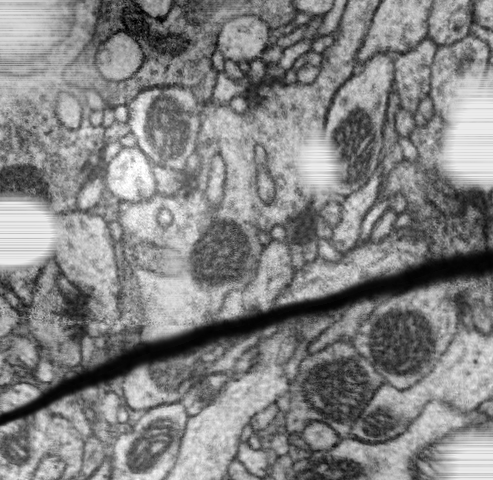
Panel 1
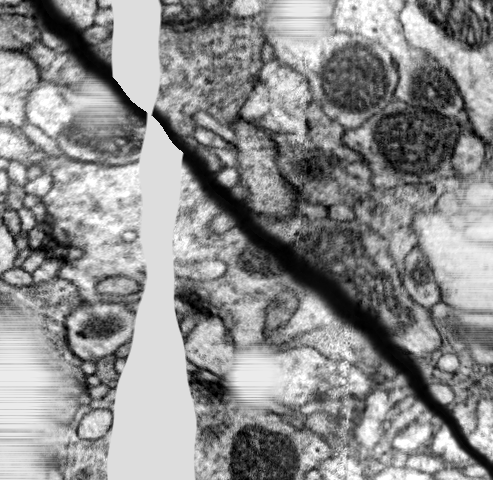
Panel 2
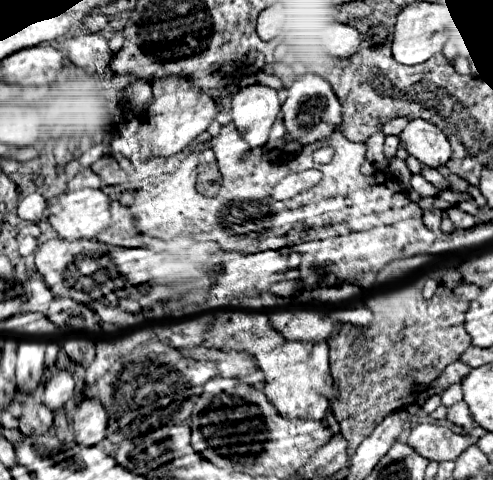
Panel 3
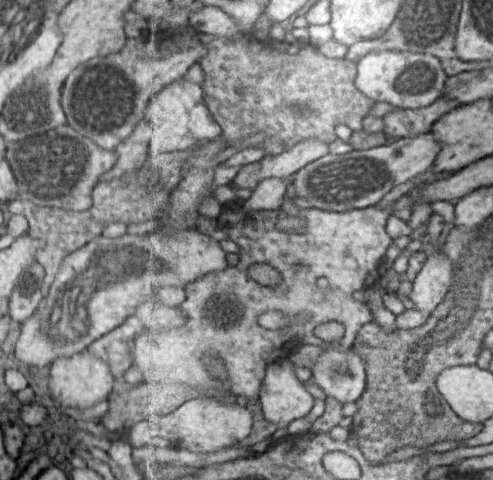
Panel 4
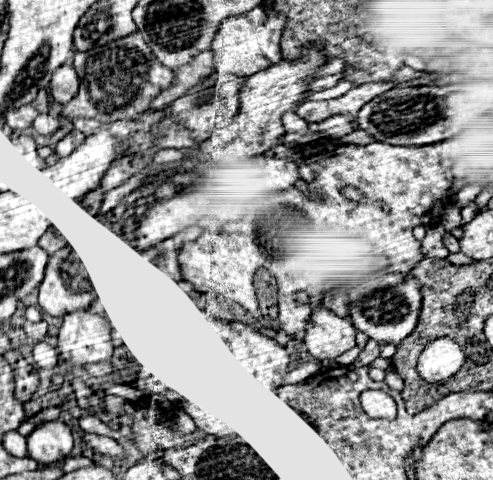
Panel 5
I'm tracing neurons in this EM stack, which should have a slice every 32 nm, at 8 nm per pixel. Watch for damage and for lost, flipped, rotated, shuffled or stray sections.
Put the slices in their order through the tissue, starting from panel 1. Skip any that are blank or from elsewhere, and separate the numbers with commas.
1, 5, 3, 2, 4

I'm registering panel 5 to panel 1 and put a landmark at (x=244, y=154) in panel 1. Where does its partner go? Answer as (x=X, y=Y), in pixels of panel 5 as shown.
(x=378, y=222)

